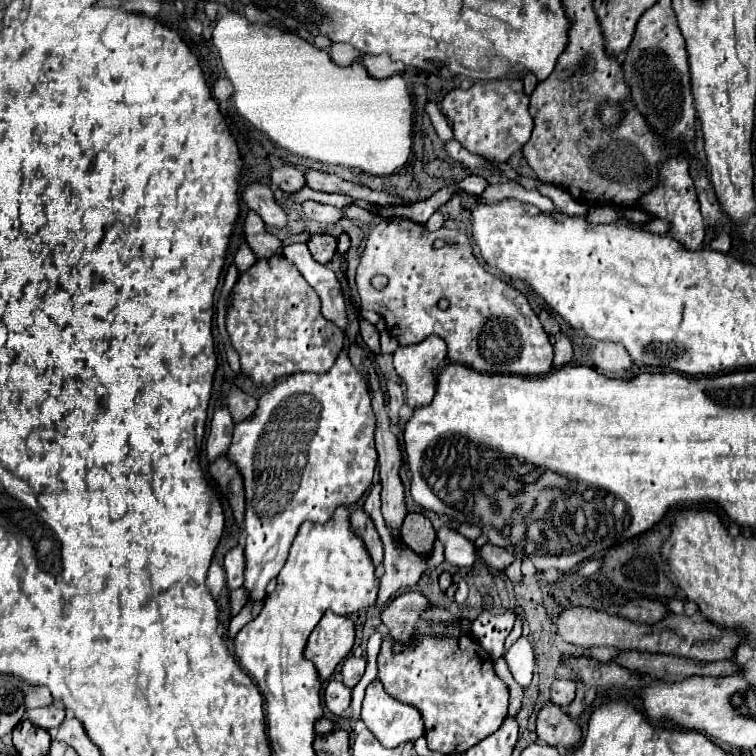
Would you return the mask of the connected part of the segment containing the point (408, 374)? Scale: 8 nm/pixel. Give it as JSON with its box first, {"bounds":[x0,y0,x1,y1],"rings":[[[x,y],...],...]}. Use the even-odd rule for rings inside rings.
{"bounds":[395,335,447,407],"rings":[[[429,335],[423,343],[399,347],[395,351],[395,369],[407,383],[409,407],[431,403],[435,395],[435,373],[443,367],[447,345],[439,335]]]}

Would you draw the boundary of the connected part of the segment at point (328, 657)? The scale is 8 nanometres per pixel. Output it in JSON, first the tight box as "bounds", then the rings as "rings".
{"bounds":[307,611,355,681],"rings":[[[327,611],[307,641],[307,657],[315,663],[321,681],[329,679],[337,663],[343,661],[355,645],[355,623],[349,617]]]}

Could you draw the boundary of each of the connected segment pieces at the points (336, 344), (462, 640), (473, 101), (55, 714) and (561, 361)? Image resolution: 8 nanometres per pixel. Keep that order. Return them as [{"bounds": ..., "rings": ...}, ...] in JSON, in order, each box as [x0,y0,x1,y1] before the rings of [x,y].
[{"bounds":[225,255,345,385],"rings":[[[271,255],[257,259],[247,271],[243,271],[231,291],[231,305],[225,315],[225,329],[231,339],[231,347],[239,353],[241,373],[255,385],[271,385],[281,377],[293,373],[325,373],[335,363],[343,349],[345,333],[321,315],[321,299],[317,291],[305,281],[299,269],[283,255]]]},{"bounds":[377,605,509,755],"rings":[[[431,605],[425,619],[447,623],[449,635],[445,639],[421,635],[413,647],[403,649],[397,655],[391,651],[391,637],[385,635],[377,657],[377,677],[387,693],[421,709],[425,719],[425,737],[431,749],[445,755],[463,753],[501,727],[507,717],[509,691],[495,675],[491,657],[469,633],[457,627],[457,619],[453,615]]]},{"bounds":[441,81,533,161],"rings":[[[479,81],[469,89],[453,89],[441,101],[443,115],[453,123],[455,139],[471,153],[485,159],[509,161],[515,151],[527,143],[533,131],[533,119],[527,111],[529,95],[523,91],[523,81]]]},{"bounds":[25,705,65,731],"rings":[[[47,705],[47,707],[39,707],[39,709],[27,709],[25,719],[29,719],[33,725],[37,725],[41,729],[53,731],[63,723],[65,709],[61,709],[57,705]]]},{"bounds":[553,333,575,369],"rings":[[[561,333],[561,335],[557,337],[557,341],[555,341],[555,361],[553,361],[553,365],[559,369],[559,367],[569,365],[569,363],[573,363],[573,361],[575,361],[573,347],[571,347],[569,339]]]}]

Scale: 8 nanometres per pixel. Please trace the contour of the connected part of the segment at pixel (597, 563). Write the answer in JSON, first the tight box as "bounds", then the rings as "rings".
{"bounds":[579,557,603,577],"rings":[[[599,557],[587,559],[587,561],[583,561],[583,563],[581,563],[579,573],[581,573],[581,575],[585,575],[585,577],[593,577],[593,575],[597,575],[597,573],[599,573],[601,565],[603,565],[603,563],[601,563],[601,559],[599,559]]]}

